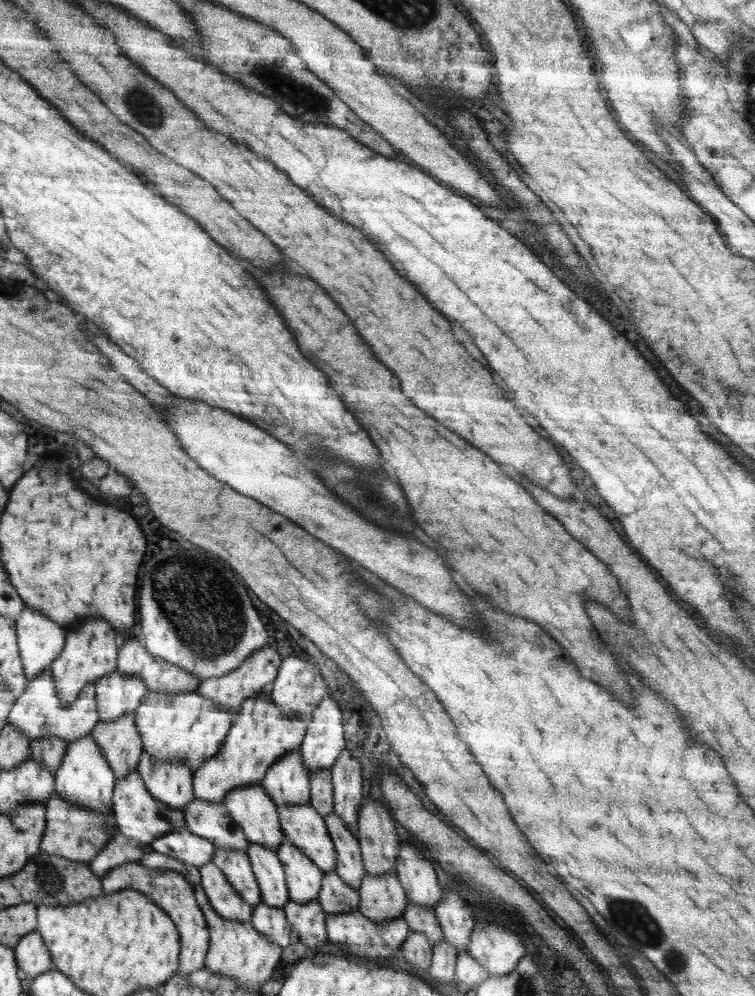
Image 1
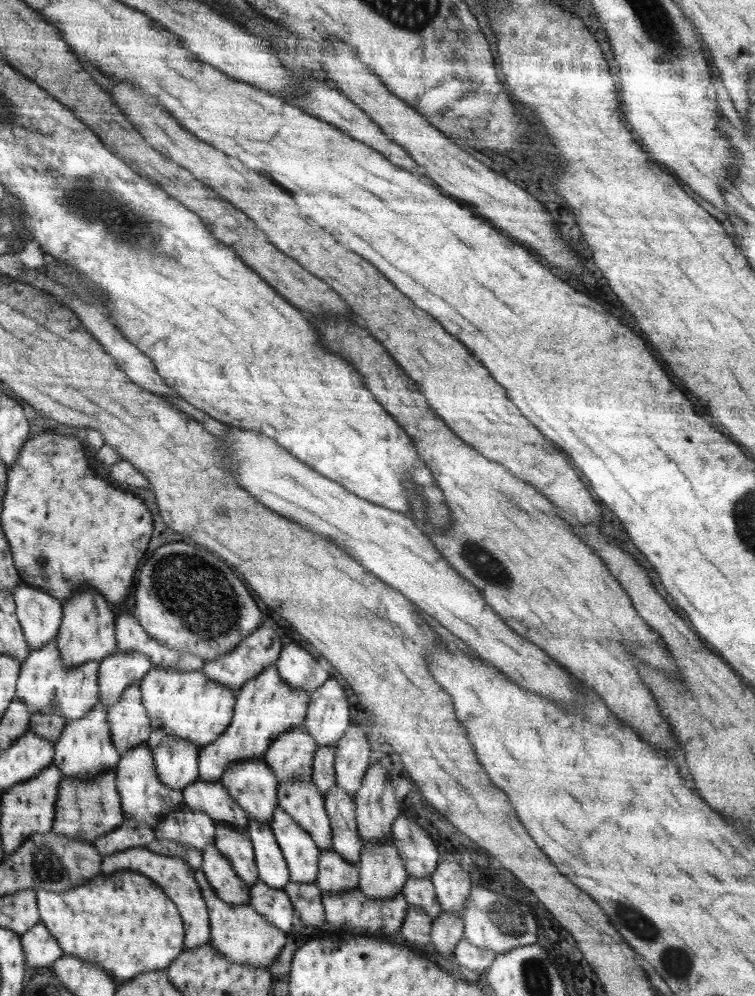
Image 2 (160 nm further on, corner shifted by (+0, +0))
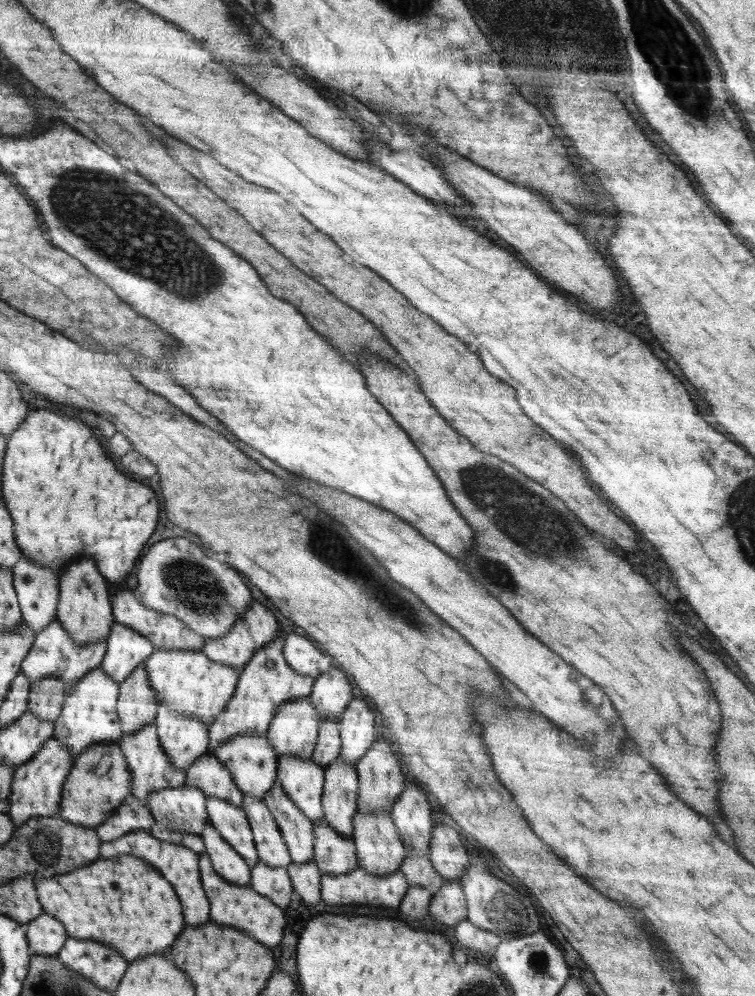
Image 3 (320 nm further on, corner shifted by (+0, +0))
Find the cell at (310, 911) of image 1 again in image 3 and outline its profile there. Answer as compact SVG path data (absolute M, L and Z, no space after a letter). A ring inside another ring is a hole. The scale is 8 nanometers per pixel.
M310 859L304 864L296 864L292 861L287 866L288 878L292 882L303 903L314 907L321 901L321 874L315 859Z

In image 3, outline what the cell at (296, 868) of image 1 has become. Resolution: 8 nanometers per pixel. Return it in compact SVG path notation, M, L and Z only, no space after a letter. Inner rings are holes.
M276 778L274 788L264 795L263 801L272 813L291 859L296 864L314 859L315 824L296 808L295 801L287 795L279 778Z

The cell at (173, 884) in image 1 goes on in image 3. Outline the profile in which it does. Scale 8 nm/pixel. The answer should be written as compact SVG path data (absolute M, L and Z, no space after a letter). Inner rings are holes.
M130 832L114 842L102 842L102 852L104 858L112 858L116 854L132 854L136 858L146 860L148 864L152 864L154 868L158 868L159 872L171 882L175 892L178 894L179 900L182 900L183 916L186 918L186 926L196 928L208 924L210 901L205 895L200 882L199 855L192 852L191 849L184 848L183 845L170 844L168 841L160 841L152 832Z

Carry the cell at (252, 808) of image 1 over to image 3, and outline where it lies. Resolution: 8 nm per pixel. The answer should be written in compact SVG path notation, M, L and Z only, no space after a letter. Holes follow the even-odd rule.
M266 733L236 735L235 738L220 743L213 755L219 757L223 765L231 772L235 783L244 795L252 795L262 801L264 795L274 788L278 778L278 753L275 748L272 748Z

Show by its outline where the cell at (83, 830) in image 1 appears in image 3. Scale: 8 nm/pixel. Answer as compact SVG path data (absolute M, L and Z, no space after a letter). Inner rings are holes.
M100 743L88 747L74 758L74 766L67 776L62 792L63 820L95 829L111 819L131 795L131 770L119 743Z

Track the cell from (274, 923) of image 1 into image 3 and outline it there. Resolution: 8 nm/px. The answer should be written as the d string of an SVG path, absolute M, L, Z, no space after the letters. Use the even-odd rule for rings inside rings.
M259 861L254 868L251 868L249 886L261 895L267 896L285 914L294 891L292 882L288 878L287 868L271 867Z

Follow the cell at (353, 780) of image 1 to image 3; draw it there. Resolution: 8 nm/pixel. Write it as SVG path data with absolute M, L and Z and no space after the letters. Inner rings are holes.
M352 697L337 725L341 736L339 756L355 766L357 760L366 754L367 748L378 737L374 731L374 715L363 697Z

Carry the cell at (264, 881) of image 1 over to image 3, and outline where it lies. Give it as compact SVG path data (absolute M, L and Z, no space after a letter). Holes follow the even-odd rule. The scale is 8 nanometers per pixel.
M243 795L242 806L241 810L246 813L252 830L259 860L271 867L287 868L293 860L267 804L252 795Z

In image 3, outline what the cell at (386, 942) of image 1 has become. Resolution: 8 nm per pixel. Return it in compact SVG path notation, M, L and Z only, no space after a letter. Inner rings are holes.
M358 865L352 872L342 874L342 876L323 876L321 878L321 900L327 904L330 912L332 912L332 906L336 910L336 906L354 908L356 904L369 907L394 906L396 908L398 904L402 904L408 887L407 878L402 871L398 871L392 876L378 878L378 876L370 876L368 872L364 872L362 865Z

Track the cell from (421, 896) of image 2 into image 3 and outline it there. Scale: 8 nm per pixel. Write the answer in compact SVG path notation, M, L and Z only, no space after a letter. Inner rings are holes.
M407 852L403 860L402 873L407 878L409 886L422 886L427 888L434 896L440 887L444 886L442 878L434 870L434 865L427 854L414 854Z

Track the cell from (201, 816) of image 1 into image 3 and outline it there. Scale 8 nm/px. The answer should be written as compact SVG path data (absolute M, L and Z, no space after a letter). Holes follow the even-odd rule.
M210 753L204 754L194 766L185 771L185 784L199 788L206 798L216 797L236 805L236 808L243 807L243 791L219 757Z

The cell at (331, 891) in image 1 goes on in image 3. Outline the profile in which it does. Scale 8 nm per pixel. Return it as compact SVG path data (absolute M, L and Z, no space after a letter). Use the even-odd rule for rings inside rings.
M324 819L315 824L314 859L321 876L342 876L359 865L353 840L340 836Z

